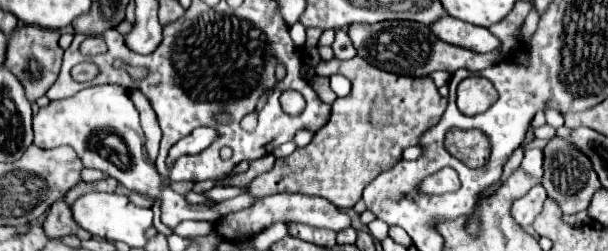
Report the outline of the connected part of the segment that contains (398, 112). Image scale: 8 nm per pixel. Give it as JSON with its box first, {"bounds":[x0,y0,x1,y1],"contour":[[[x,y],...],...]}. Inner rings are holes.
{"bounds":[248,56,448,210],"contour":[[[358,56],[350,60],[334,58],[330,62],[320,62],[314,72],[346,76],[352,82],[352,92],[332,104],[332,116],[328,124],[314,134],[308,146],[294,150],[288,158],[276,160],[270,172],[258,176],[256,180],[252,180],[252,184],[248,184],[248,194],[262,198],[278,192],[298,192],[326,198],[334,206],[348,210],[362,198],[364,188],[378,174],[390,170],[390,166],[394,166],[402,158],[404,148],[416,146],[418,138],[430,126],[436,126],[440,122],[448,100],[438,94],[438,88],[430,76],[396,76],[366,64],[366,60]],[[374,96],[386,96],[392,104],[392,118],[388,128],[378,130],[370,124],[368,112]]]}

